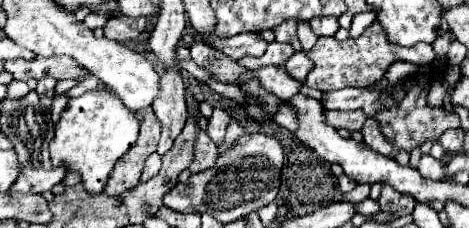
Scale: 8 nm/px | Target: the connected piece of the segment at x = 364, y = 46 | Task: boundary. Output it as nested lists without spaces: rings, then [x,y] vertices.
[[[372,22],[368,30],[360,38],[348,38],[344,42],[338,42],[336,38],[318,38],[314,48],[308,52],[308,56],[314,62],[314,70],[308,74],[306,84],[310,88],[316,88],[320,92],[330,92],[330,90],[342,90],[342,88],[364,88],[372,86],[382,80],[384,72],[388,70],[390,64],[402,60],[402,62],[412,62],[416,66],[432,64],[436,54],[430,44],[416,44],[412,48],[402,48],[398,44],[392,44],[386,38],[384,28],[380,22]]]

